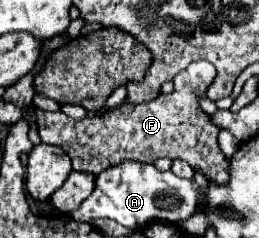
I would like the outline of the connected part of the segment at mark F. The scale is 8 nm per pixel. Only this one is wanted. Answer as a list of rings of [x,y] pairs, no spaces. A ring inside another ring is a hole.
[[[193,61],[185,71],[181,71],[175,77],[175,91],[171,95],[159,95],[157,99],[153,99],[149,103],[139,103],[139,105],[123,103],[123,105],[109,109],[101,117],[89,115],[81,121],[69,119],[61,111],[47,113],[47,111],[37,109],[37,125],[39,125],[41,141],[47,145],[61,147],[71,157],[75,171],[87,171],[87,173],[99,175],[103,169],[107,169],[115,163],[121,163],[125,159],[155,163],[159,157],[169,157],[171,161],[173,159],[187,161],[193,169],[199,169],[213,183],[225,183],[229,179],[229,159],[221,153],[221,149],[217,145],[219,129],[211,123],[209,115],[205,115],[201,111],[199,101],[197,101],[197,95],[203,95],[207,91],[207,87],[213,83],[213,77],[215,77],[215,67],[209,61]]]

